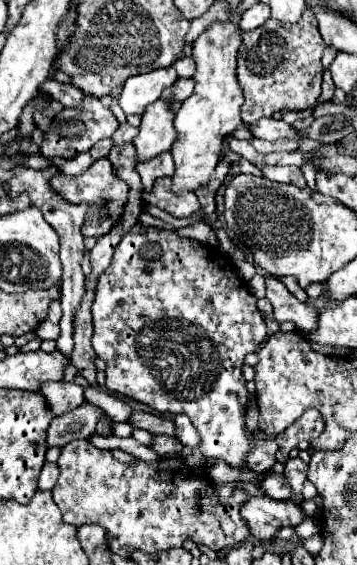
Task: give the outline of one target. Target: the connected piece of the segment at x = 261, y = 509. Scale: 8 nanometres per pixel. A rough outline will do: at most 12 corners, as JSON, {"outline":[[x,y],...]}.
{"outline":[[249,497],[243,517],[251,535],[271,543],[281,527],[307,519],[295,501]]}

